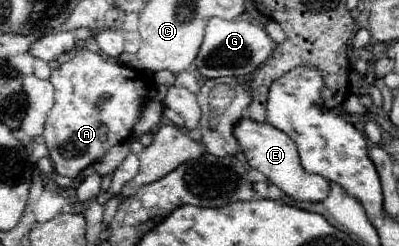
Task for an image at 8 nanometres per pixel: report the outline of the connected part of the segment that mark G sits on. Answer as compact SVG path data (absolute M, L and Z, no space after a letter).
M211 17L207 21L205 39L197 55L197 71L205 79L251 75L271 55L273 47L275 47L273 39L267 35L267 31L261 25L253 25L245 19L225 21L219 17Z

